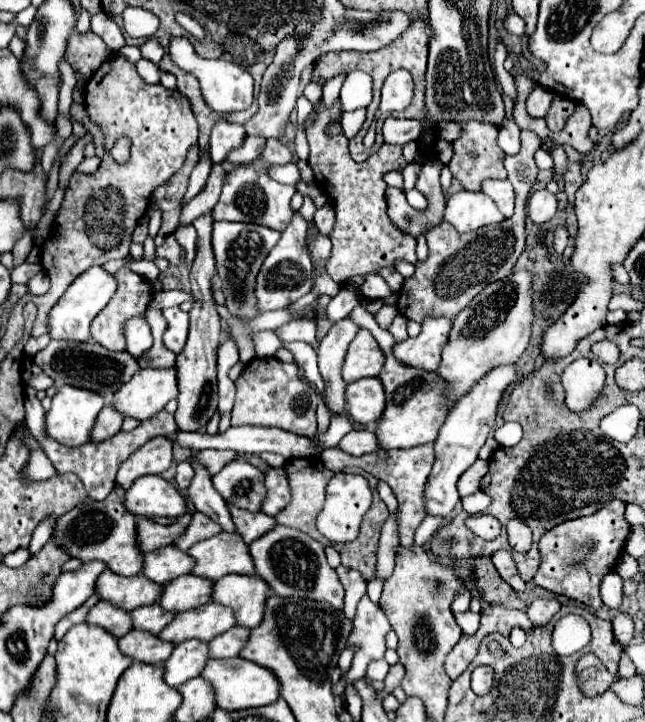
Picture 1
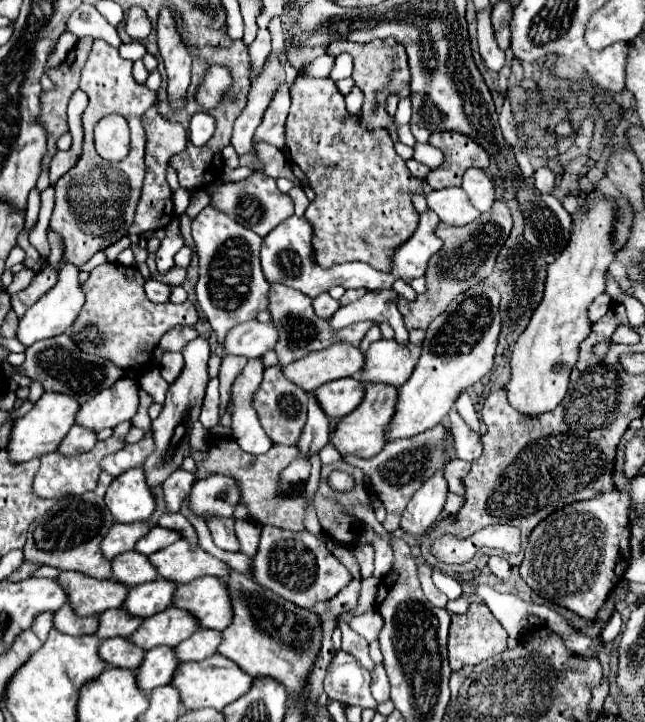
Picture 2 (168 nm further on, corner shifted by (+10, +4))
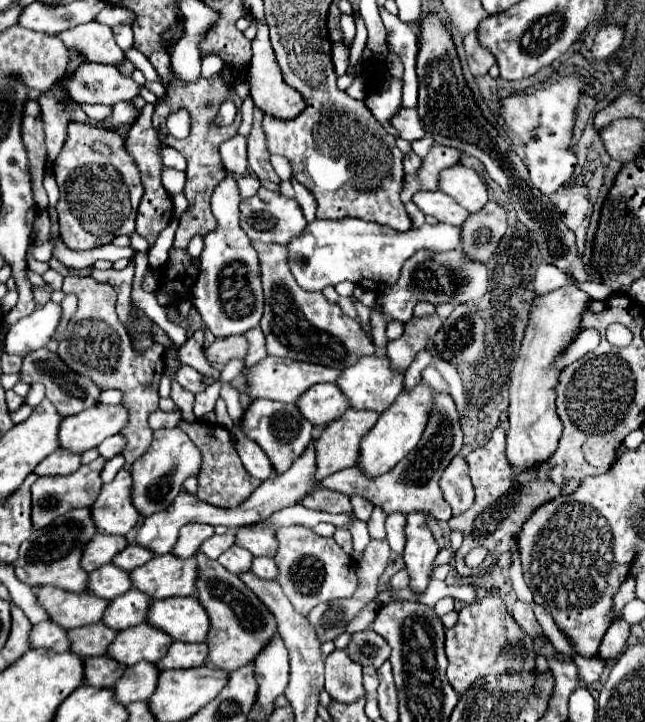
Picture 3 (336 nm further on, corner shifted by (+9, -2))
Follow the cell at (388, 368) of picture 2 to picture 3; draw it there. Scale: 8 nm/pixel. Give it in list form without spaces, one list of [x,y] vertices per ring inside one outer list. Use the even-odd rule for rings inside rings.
[[[365,357],[359,359],[353,367],[343,369],[343,373],[337,377],[337,387],[341,389],[341,393],[349,399],[349,405],[357,411],[375,411],[375,413],[383,413],[391,407],[391,403],[397,399],[397,395],[403,391],[403,373],[395,373],[389,367],[389,359],[385,357]]]

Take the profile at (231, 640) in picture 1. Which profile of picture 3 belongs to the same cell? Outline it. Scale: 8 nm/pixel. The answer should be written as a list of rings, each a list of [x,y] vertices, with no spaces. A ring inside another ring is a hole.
[[[171,643],[169,651],[165,653],[165,659],[159,659],[155,667],[159,671],[165,669],[189,669],[189,667],[201,667],[205,663],[207,647],[205,643]]]

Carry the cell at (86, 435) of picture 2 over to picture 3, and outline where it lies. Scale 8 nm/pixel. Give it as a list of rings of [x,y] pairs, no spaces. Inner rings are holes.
[[[57,449],[47,459],[43,459],[35,467],[33,473],[37,473],[39,477],[43,477],[43,475],[71,475],[79,469],[79,465],[81,465],[81,455],[73,455],[71,451]]]

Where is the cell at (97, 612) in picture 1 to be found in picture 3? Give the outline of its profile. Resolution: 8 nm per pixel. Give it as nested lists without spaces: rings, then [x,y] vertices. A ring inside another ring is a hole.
[[[41,621],[37,625],[33,625],[31,633],[29,633],[29,643],[31,643],[31,649],[51,649],[55,653],[63,653],[63,651],[69,651],[69,641],[65,639],[67,631],[57,627],[55,623],[49,623],[49,621]]]

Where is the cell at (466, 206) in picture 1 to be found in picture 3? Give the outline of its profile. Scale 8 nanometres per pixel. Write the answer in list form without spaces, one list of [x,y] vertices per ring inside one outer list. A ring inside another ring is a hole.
[[[417,191],[413,195],[413,203],[421,207],[425,215],[433,215],[441,223],[449,225],[463,225],[469,215],[455,199],[449,199],[449,195],[441,195],[441,191]]]

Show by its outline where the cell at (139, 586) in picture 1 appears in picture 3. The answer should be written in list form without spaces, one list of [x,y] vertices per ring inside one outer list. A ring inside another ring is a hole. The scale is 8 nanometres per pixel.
[[[39,587],[35,589],[37,603],[47,611],[49,619],[59,627],[75,629],[91,623],[99,623],[107,607],[105,599],[85,593],[65,593],[57,587]]]

